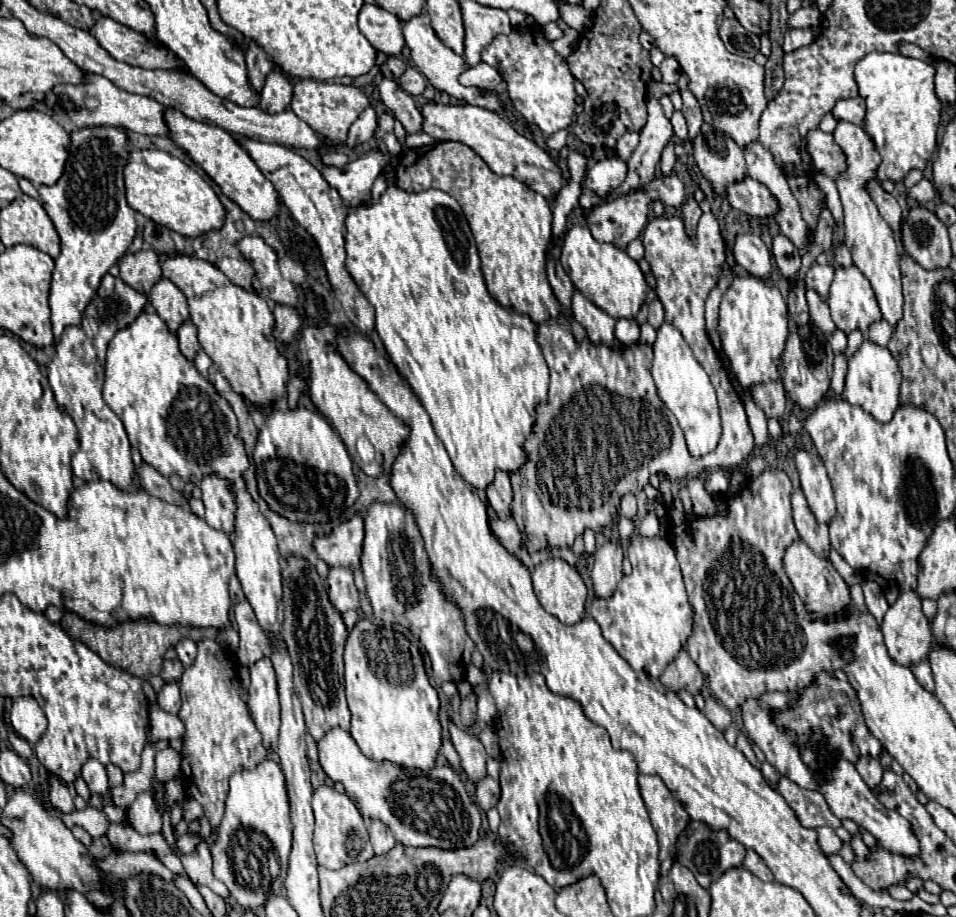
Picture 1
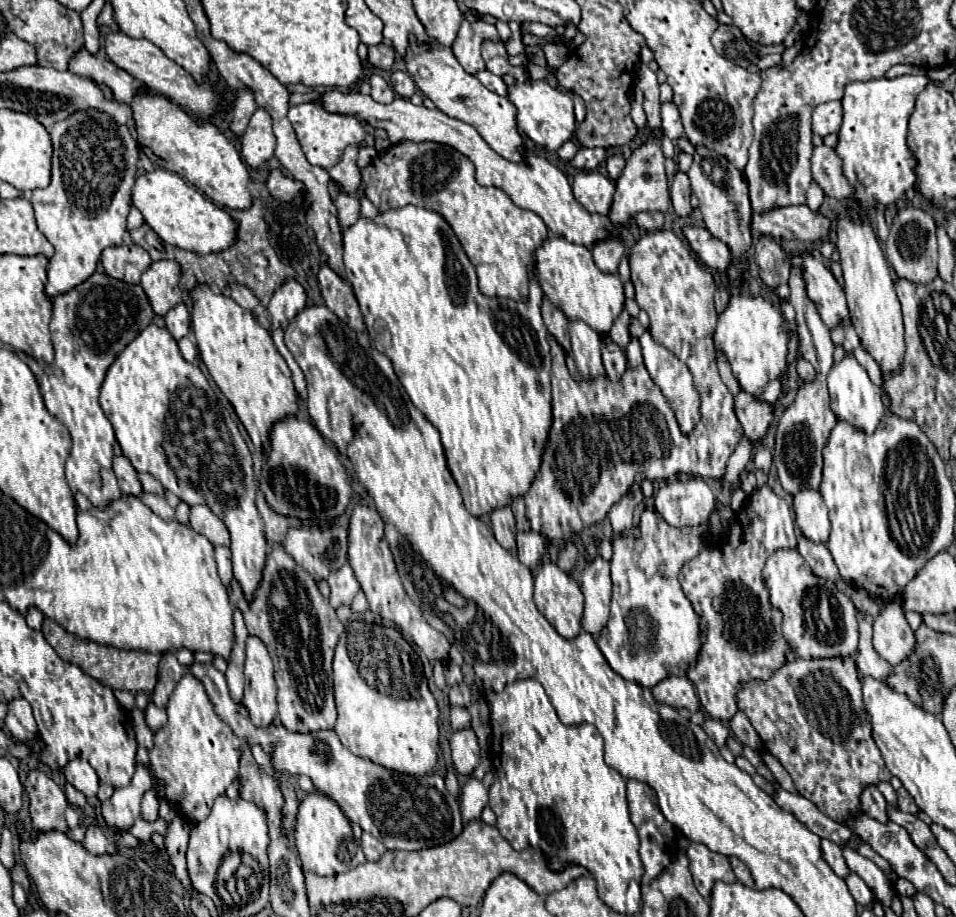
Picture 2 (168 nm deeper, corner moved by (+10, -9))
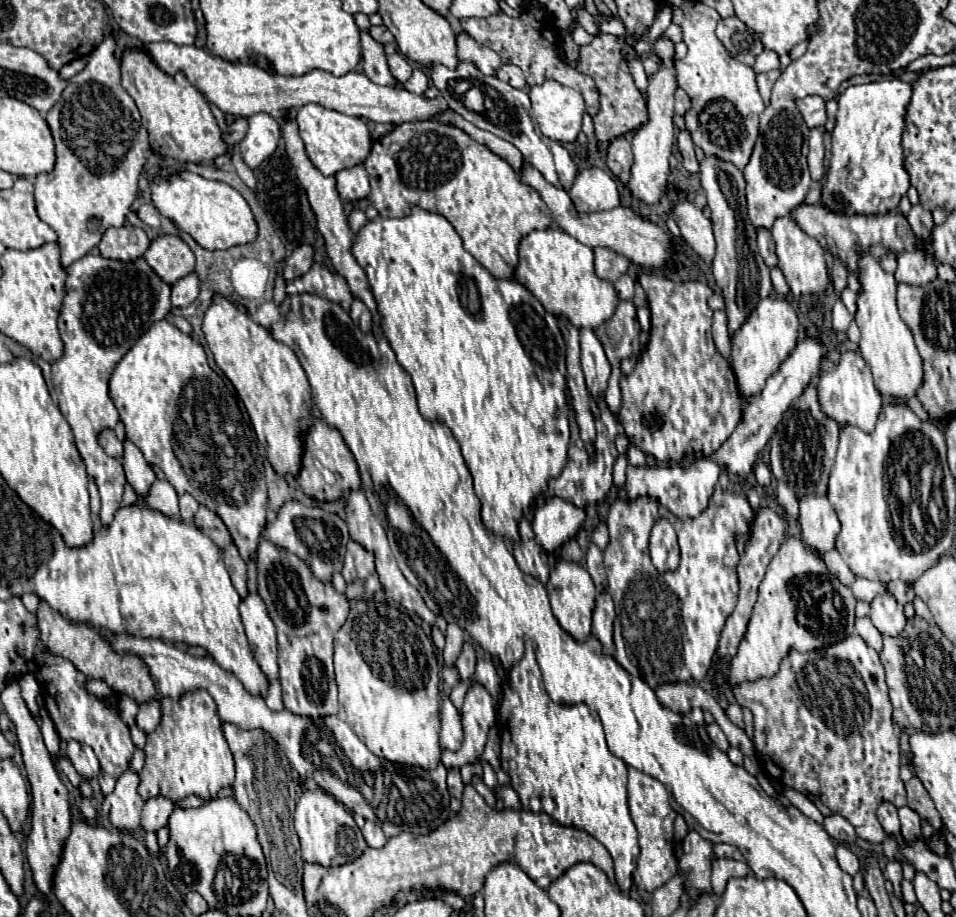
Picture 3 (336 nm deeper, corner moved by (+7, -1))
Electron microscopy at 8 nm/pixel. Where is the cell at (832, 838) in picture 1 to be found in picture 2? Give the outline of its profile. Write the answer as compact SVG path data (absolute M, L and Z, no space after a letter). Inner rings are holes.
M822 840L822 858L826 860L826 864L834 870L834 874L836 876L840 876L840 878L844 878L844 876L848 876L848 866L846 866L846 862L844 862L844 858L842 858L842 850L840 850L840 846L838 844L834 844L834 842L830 842L830 840Z

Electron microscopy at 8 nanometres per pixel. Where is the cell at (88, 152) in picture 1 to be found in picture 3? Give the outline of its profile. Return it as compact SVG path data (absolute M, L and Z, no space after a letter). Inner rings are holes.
M107 36L103 44L89 54L85 68L73 78L69 78L69 84L63 90L59 102L47 114L47 124L55 138L57 162L51 172L37 176L35 204L39 218L57 232L57 242L61 246L61 264L69 268L71 262L83 258L91 248L99 244L107 228L125 224L125 216L139 190L139 174L147 158L151 156L147 130L141 126L141 114L133 98L121 86L121 72L115 58L113 36Z

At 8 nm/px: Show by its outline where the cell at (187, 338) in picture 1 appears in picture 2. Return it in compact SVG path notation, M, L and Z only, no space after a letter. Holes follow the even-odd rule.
M178 304L174 310L170 310L164 322L166 322L166 330L172 334L174 340L184 338L190 332L190 312L186 304Z

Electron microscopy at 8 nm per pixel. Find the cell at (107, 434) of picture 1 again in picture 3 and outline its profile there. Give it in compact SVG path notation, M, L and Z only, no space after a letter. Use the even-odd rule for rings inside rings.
M85 254L67 270L67 294L59 316L59 332L65 342L65 354L51 366L51 382L57 392L59 410L75 434L87 474L93 476L99 486L101 524L109 526L121 504L125 474L121 462L107 456L97 442L99 430L115 428L119 422L107 384L123 354L131 350L131 346L151 328L153 322L163 320L169 314L171 286L153 272L145 258L121 262Z

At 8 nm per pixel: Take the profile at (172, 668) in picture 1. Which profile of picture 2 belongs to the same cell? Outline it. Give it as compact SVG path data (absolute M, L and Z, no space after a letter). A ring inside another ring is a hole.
M172 652L164 654L160 660L160 672L156 688L152 692L152 702L164 708L168 704L168 696L174 690L176 682L186 672L194 674L206 686L206 692L218 716L230 724L230 728L238 738L250 744L262 744L264 750L270 754L274 768L278 772L286 770L292 776L300 774L310 776L316 790L336 800L350 822L360 824L364 832L376 836L388 850L424 850L448 844L460 836L464 828L460 816L460 804L456 796L452 796L446 790L444 778L440 774L408 776L386 770L384 766L354 756L346 746L342 746L334 730L322 730L316 734L292 734L284 730L284 726L268 726L264 730L256 730L244 706L232 702L226 688L226 678L220 670L214 668L214 664L194 662L192 666L182 666Z

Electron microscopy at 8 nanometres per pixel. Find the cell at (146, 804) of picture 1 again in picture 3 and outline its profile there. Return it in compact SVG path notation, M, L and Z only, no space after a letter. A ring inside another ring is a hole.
M195 690L179 696L177 700L163 698L161 724L147 734L145 766L139 772L139 796L143 800L165 796L173 802L187 796L211 800L221 788L229 788L235 780L233 754L223 738L221 718L209 692Z

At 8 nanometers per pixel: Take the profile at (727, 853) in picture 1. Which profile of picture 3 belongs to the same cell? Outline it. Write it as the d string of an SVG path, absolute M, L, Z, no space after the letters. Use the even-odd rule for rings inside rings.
M717 858L717 860L713 860L713 870L711 870L713 894L717 898L721 898L729 878L747 876L749 872L751 872L751 868L747 866L747 862L739 862L739 860L731 860L731 858Z

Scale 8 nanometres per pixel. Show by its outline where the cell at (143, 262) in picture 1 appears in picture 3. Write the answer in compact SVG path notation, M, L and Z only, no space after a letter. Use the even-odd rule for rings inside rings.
M125 224L119 228L105 230L105 234L99 242L99 252L103 258L131 262L131 260L143 256L149 244L151 242L141 228Z

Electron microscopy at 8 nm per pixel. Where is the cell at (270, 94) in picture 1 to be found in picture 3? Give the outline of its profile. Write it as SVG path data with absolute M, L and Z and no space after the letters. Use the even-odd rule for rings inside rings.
M255 114L249 118L249 130L239 144L241 158L249 168L257 168L265 158L269 158L281 138L281 130L275 118L269 114Z

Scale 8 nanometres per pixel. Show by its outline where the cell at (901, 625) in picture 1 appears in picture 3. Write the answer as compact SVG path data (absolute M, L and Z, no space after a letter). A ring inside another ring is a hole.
M877 594L871 602L871 620L875 628L885 636L899 636L905 628L903 606L893 598L893 594Z

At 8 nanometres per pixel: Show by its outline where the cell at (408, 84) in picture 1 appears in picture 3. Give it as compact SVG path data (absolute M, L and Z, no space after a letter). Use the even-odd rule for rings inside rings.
M391 54L391 56L387 56L387 64L389 64L389 70L391 70L391 74L395 76L395 80L397 82L407 82L409 80L409 76L411 76L411 66L409 66L409 62L401 56L401 54Z

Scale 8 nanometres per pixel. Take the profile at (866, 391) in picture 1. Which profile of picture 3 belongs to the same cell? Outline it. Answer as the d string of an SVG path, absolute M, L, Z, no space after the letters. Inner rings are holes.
M845 352L833 372L825 372L819 376L817 396L819 396L823 414L839 422L839 426L851 424L861 428L863 432L871 432L875 428L879 410L881 410L881 394L877 392L871 378L871 370L859 352Z

